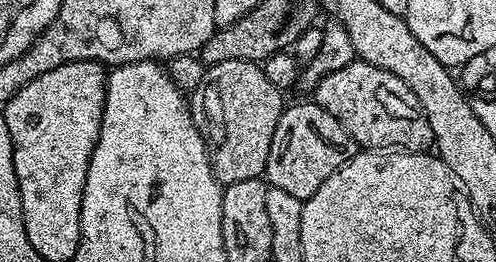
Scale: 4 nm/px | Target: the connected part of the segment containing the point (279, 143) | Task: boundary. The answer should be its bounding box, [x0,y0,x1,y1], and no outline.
[265,102,360,201]

